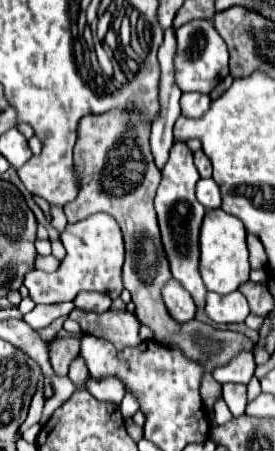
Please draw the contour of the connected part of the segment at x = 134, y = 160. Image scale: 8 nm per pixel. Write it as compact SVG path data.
M134 107L112 109L102 115L84 115L78 123L78 141L74 147L78 197L64 205L68 223L76 223L92 213L110 213L122 233L126 243L126 263L124 263L124 287L132 293L132 303L136 305L136 317L142 325L154 331L154 341L170 347L180 347L190 359L200 361L206 367L200 395L208 411L222 397L220 383L214 381L210 371L218 365L226 365L240 349L252 349L252 341L234 331L220 331L196 319L188 323L176 323L162 301L162 287L170 281L170 269L166 253L160 243L160 231L154 211L154 197L160 183L160 169L154 165L150 153L150 121L142 117L142 111Z

